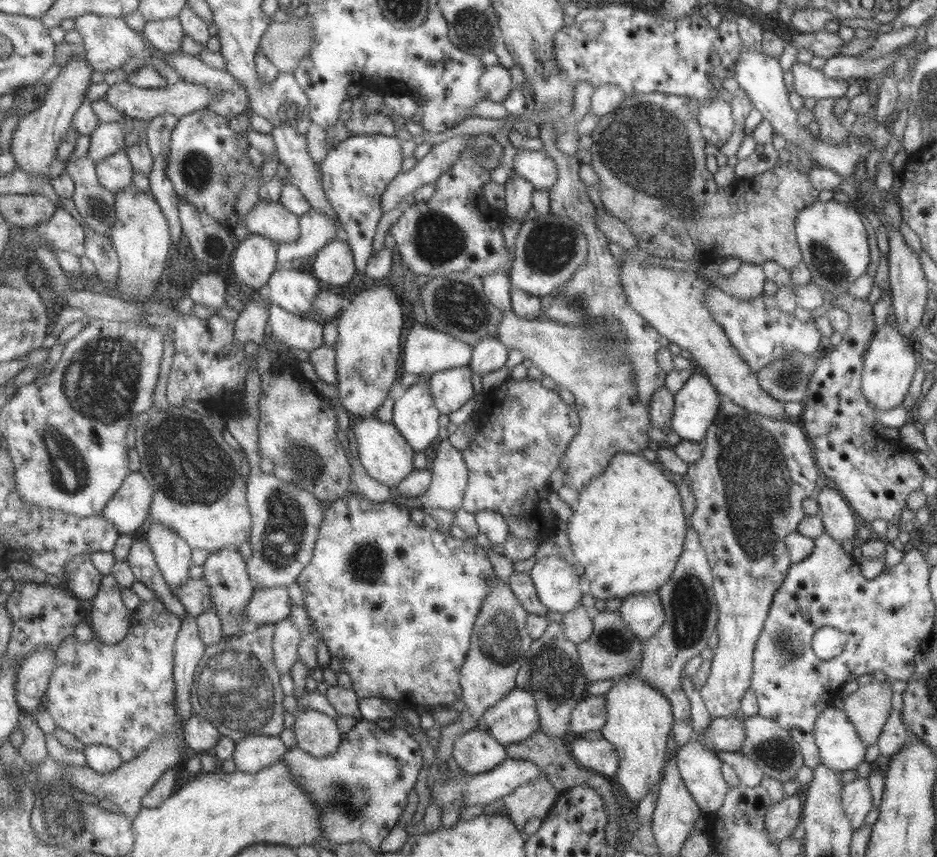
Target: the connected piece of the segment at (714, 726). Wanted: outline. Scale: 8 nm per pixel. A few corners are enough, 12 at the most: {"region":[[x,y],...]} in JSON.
{"region":[[712,717],[706,739],[716,752],[738,752],[745,741],[744,721]]}

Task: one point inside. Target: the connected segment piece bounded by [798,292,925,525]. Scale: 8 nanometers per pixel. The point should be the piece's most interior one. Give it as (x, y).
(875, 475)

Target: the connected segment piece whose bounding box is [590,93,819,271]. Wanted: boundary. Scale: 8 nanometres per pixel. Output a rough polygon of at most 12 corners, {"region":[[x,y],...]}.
{"region":[[626,96],[592,132],[642,252],[791,271],[819,200],[790,161],[714,183],[699,102]]}

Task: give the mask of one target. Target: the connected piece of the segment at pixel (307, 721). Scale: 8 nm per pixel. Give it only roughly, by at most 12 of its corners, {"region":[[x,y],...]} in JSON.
{"region":[[314,709],[297,713],[298,746],[318,758],[344,742],[338,720]]}

